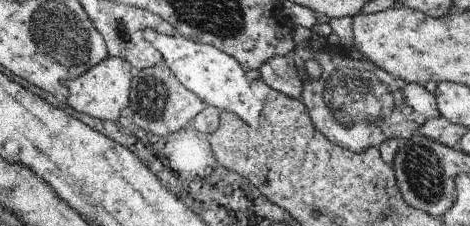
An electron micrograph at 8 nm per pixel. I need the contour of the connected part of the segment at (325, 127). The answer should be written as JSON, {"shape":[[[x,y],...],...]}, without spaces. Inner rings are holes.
{"shape":[[[308,40],[292,47],[291,56],[298,68],[298,72],[304,77],[304,89],[300,100],[307,107],[314,127],[327,137],[334,145],[342,146],[354,153],[362,153],[371,147],[379,147],[381,143],[389,139],[411,138],[415,130],[419,130],[430,118],[441,117],[438,102],[433,93],[429,93],[424,85],[407,82],[402,78],[394,77],[386,70],[379,68],[367,57],[351,58],[349,51],[337,46],[333,42],[325,49],[319,50],[312,47]],[[307,59],[315,59],[321,63],[323,73],[315,82],[309,80],[304,69]]]}

